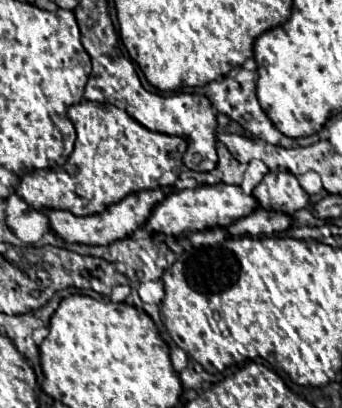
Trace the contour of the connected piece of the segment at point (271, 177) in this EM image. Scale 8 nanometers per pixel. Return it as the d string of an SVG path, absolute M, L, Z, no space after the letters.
M289 171L267 173L253 189L253 197L261 207L287 215L293 215L295 211L305 209L309 205L309 195L299 185L297 177Z

